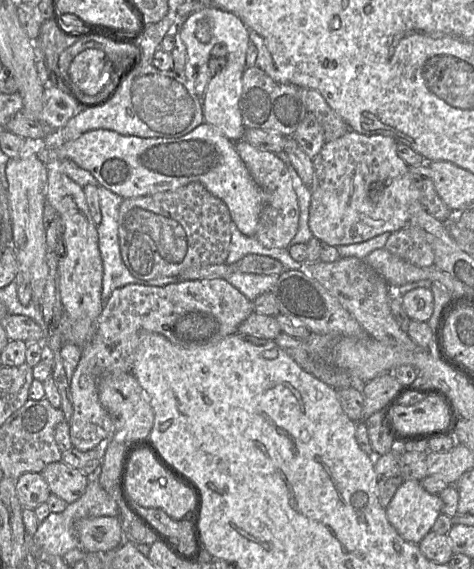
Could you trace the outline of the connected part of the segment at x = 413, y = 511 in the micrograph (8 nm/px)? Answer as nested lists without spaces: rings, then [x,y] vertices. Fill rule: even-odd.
[[[409,479],[398,487],[386,516],[402,539],[418,544],[431,531],[442,505],[441,498],[427,492],[419,480]]]

